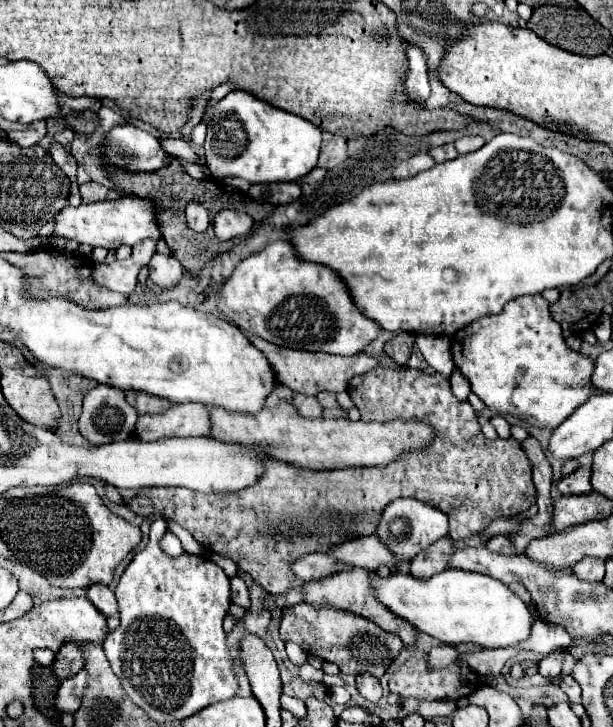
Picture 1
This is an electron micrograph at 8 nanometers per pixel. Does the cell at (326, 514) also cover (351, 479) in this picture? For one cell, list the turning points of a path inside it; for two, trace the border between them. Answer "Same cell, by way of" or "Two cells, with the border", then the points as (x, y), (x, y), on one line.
Same cell, by way of (331, 494)

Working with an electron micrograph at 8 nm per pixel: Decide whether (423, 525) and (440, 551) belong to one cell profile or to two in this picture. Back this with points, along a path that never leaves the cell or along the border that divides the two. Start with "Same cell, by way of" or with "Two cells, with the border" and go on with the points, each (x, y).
Two cells, with the border (410, 561), (416, 555), (419, 555), (419, 552), (431, 547), (432, 543), (435, 543), (438, 539), (449, 536)

